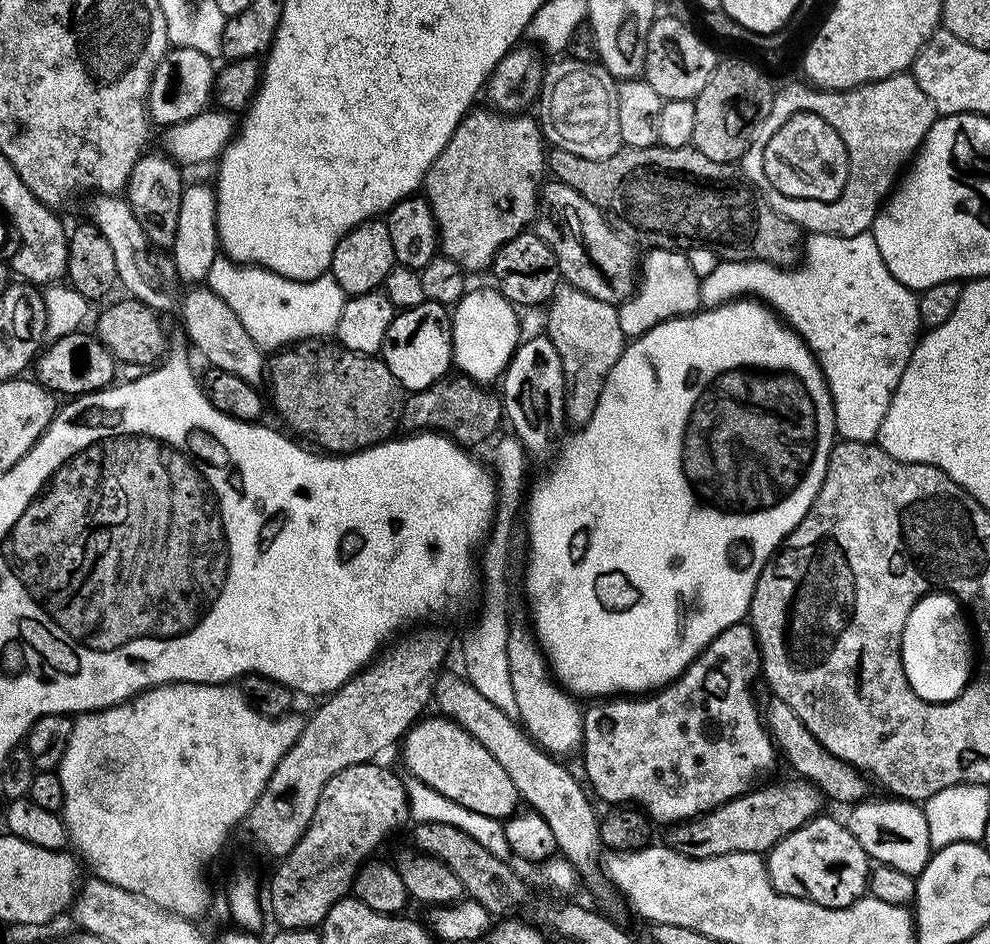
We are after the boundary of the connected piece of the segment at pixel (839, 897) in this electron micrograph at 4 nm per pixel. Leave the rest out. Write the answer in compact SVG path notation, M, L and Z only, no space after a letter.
M825 814L786 834L766 854L768 877L784 896L812 900L818 906L845 908L868 892L870 861L866 850L854 838L847 823L831 820Z

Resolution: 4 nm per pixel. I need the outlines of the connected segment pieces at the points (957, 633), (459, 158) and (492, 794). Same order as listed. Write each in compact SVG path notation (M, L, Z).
M929 591L916 603L914 610L910 610L900 649L906 678L914 694L926 702L944 704L955 700L973 675L974 636L960 601L947 592Z
M469 111L454 130L442 154L438 154L428 167L422 185L422 195L436 220L439 251L458 262L458 266L462 266L468 274L487 273L498 250L535 221L542 185L546 180L546 141L533 117L531 120L528 114L476 111Z
M443 714L425 715L416 721L402 737L407 775L438 790L438 793L460 803L467 810L503 821L521 807L520 792L510 782L510 774L502 770L498 758L486 750L465 728Z

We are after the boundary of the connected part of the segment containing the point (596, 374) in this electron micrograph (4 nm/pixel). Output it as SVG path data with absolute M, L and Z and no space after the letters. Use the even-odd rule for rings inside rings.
M564 286L552 297L548 310L546 335L554 342L564 371L564 411L567 419L583 426L598 406L604 379L614 370L626 347L617 305L607 304L582 290Z

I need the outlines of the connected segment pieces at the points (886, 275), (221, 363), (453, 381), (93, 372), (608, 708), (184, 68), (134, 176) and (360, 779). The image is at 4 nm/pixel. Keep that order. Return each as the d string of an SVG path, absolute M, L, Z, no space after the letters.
M871 231L853 236L827 236L821 232L811 233L803 241L802 259L798 266L779 268L765 260L721 260L718 266L714 266L713 272L706 274L700 281L700 303L704 308L717 308L719 304L730 304L733 300L741 298L755 298L771 308L789 328L793 328L808 344L808 349L814 354L818 366L824 375L824 381L828 383L828 389L832 395L834 406L834 418L836 419L836 435L839 439L850 442L873 443L880 435L882 418L886 418L886 410L890 410L890 398L894 398L894 390L898 382L902 382L902 370L906 370L906 362L910 362L910 354L916 349L916 341L922 332L920 319L920 302L917 293L907 288L902 282L890 274L886 262L882 262L882 253L878 251L878 242L874 242Z
M192 286L180 300L179 323L183 325L191 347L201 352L217 372L238 374L242 382L259 385L266 376L266 356L261 348L246 334L246 326L238 322L238 314L218 298L207 286Z
M463 374L444 376L438 382L426 386L426 390L411 393L405 399L403 427L408 430L439 430L461 446L473 446L488 439L491 441L497 435L496 427L500 420L502 424L504 406L501 397L497 393L495 396L490 389Z
M77 330L51 341L39 353L34 364L35 368L35 379L42 387L61 397L64 395L64 398L75 398L109 387L117 379L115 376L118 362L108 353L106 346L102 346L102 342L96 339L95 335L88 333L87 336L84 330Z
M741 622L722 630L714 642L710 642L694 658L691 664L680 679L672 681L666 687L659 689L655 694L644 694L639 698L612 698L607 702L594 702L589 709L585 711L584 721L584 755L586 754L586 774L587 783L595 787L594 790L598 797L614 806L636 803L643 808L653 821L661 820L664 826L671 826L682 820L692 820L695 816L700 816L703 812L709 812L711 808L716 808L720 804L726 803L739 796L743 796L757 783L763 772L768 772L775 766L778 761L778 749L772 742L772 736L764 726L761 705L756 704L752 697L752 683L755 682L756 676L761 675L760 666L760 647L756 641L756 635L752 629L751 623Z
M173 47L162 58L148 91L148 118L153 125L167 126L186 122L213 103L214 85L218 73L213 57L193 48Z
M163 151L151 152L140 156L134 170L130 170L126 199L130 210L134 210L134 218L138 218L144 225L148 241L161 250L168 250L175 240L179 206L182 203L186 179L184 180L183 174L180 173L183 172L181 165L175 160L170 159Z
M380 762L346 766L346 770L338 770L338 774L334 774L334 778L330 778L326 786L322 786L322 794L314 806L314 818L310 818L310 826L302 834L294 850L290 850L290 854L277 863L280 865L268 884L268 892L266 888L266 904L270 909L271 919L273 916L280 928L316 928L326 918L330 906L352 892L356 871L375 853L372 851L395 828L409 823L404 781L400 776L396 777L390 769L392 768Z

